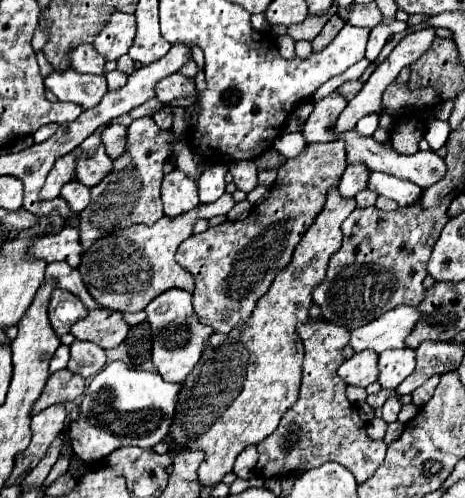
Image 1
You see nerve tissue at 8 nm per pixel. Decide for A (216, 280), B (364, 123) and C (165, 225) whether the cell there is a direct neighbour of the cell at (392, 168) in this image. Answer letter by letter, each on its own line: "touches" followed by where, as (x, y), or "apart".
A: touches (345, 149)
B: touches (361, 135)
C: apart

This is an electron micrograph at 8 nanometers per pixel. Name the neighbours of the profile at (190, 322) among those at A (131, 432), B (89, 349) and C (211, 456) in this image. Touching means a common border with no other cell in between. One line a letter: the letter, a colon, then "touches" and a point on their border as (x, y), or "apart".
A: touches (165, 380)
B: apart
C: touches (199, 358)

